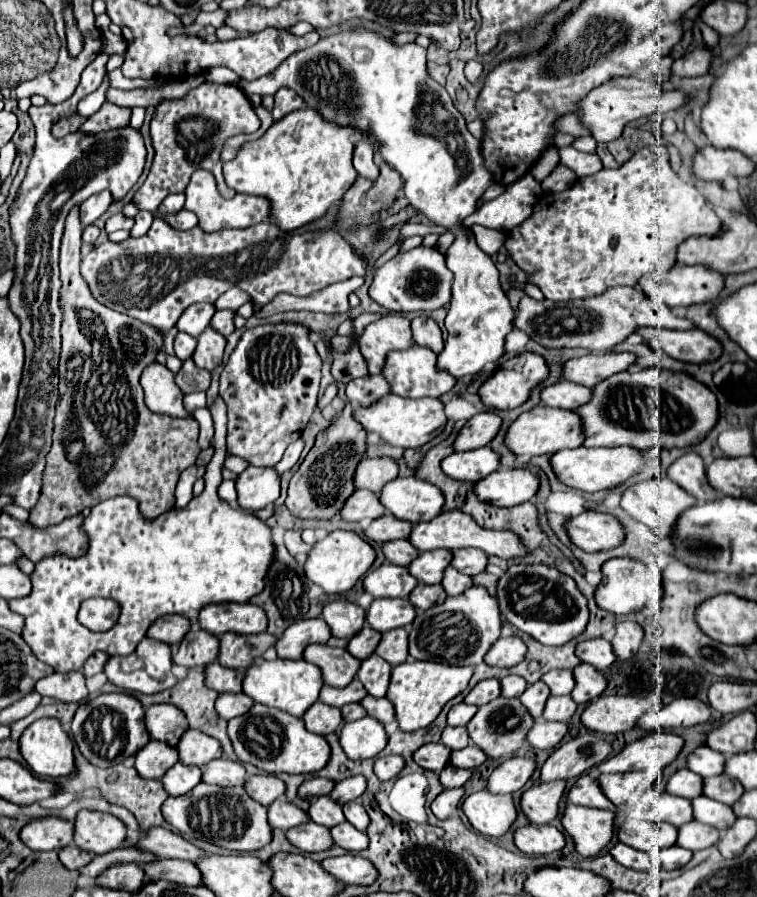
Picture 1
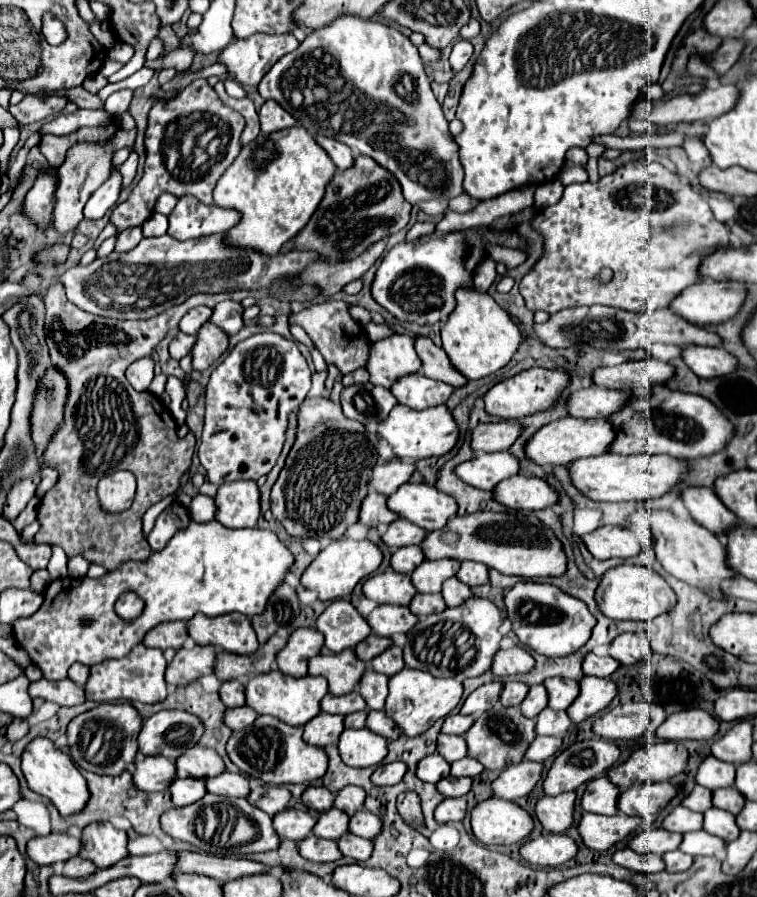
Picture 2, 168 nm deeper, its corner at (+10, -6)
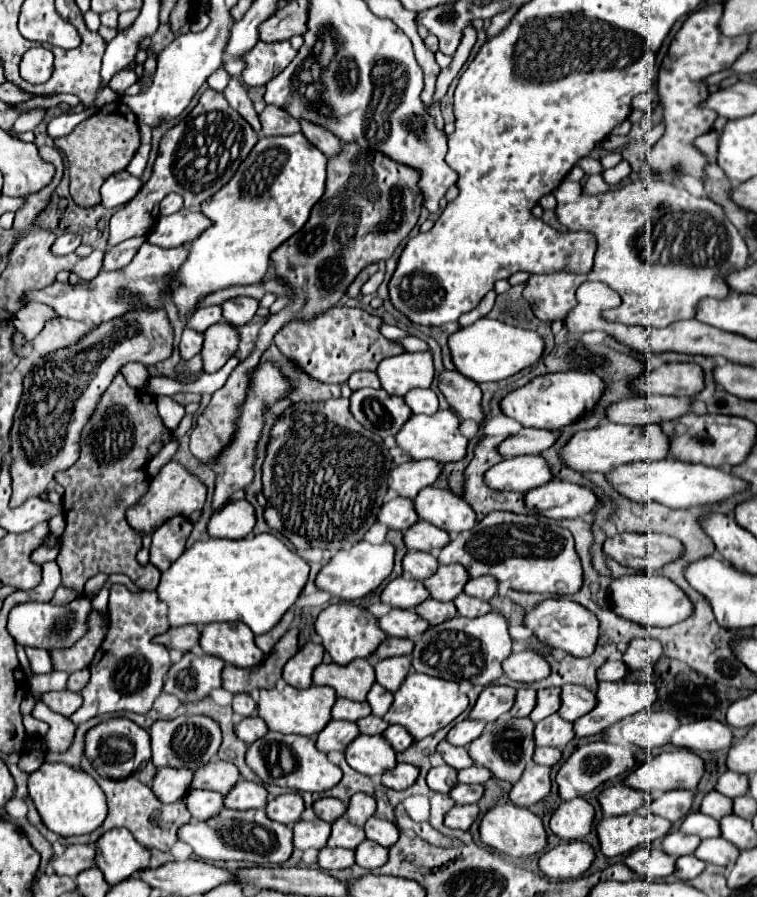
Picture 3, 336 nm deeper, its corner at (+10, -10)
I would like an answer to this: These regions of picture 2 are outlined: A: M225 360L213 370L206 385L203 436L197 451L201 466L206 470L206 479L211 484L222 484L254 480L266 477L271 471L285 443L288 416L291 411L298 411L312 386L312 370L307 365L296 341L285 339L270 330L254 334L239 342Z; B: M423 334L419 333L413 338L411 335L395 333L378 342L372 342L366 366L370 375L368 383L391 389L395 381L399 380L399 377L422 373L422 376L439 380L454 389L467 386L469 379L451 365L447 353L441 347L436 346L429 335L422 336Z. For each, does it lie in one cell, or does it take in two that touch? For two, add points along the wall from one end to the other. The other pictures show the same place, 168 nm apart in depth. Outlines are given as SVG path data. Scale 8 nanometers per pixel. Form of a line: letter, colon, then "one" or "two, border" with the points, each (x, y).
A: one
B: two, border (415, 338), (414, 347), (421, 362), (420, 372)

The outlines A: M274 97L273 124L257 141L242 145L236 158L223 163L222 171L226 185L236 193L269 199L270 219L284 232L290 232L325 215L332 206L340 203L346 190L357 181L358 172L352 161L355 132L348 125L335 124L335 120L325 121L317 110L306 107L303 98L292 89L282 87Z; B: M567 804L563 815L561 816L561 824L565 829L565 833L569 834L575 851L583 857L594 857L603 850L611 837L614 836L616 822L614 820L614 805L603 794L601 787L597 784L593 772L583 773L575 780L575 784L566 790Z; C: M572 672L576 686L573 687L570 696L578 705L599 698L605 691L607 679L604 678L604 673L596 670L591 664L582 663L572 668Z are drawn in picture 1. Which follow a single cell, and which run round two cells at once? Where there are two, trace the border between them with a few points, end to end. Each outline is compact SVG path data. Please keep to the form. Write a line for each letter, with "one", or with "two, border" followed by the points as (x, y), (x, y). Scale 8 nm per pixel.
A: two, border (305, 107), (293, 109), (274, 121)
B: two, border (569, 803), (591, 807), (613, 811)
C: one

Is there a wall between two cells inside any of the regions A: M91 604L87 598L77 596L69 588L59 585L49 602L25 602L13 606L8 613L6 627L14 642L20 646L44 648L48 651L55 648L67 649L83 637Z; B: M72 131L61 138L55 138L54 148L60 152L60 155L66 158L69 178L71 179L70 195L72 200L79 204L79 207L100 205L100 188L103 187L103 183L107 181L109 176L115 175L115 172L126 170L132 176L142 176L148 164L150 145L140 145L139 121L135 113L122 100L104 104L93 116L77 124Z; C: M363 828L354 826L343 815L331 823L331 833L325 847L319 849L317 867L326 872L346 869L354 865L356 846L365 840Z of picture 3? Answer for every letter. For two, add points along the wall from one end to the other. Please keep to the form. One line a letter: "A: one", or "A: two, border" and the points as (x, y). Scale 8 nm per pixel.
A: two, border (77, 596), (63, 604), (54, 604), (49, 601)
B: two, border (140, 145), (132, 155), (126, 169)
C: two, border (326, 845), (340, 847), (353, 850)

